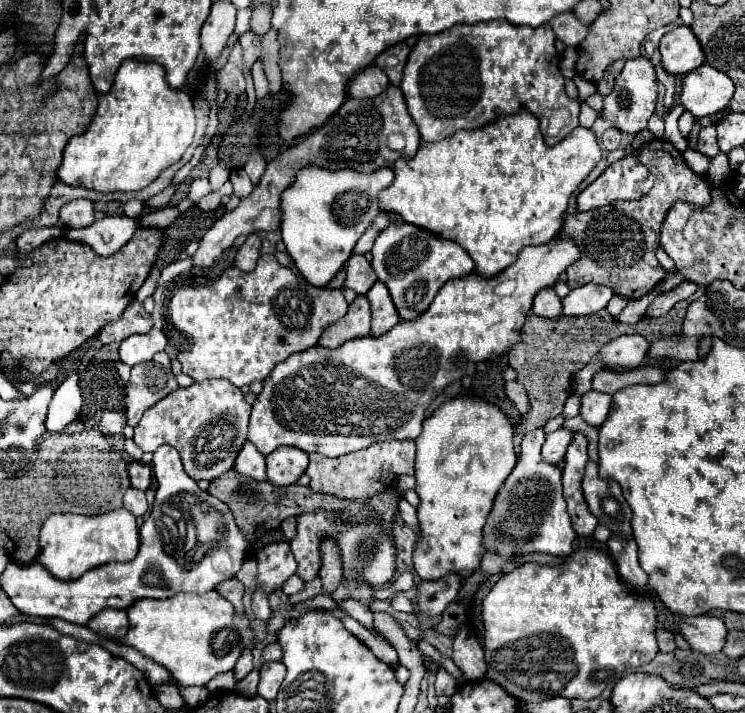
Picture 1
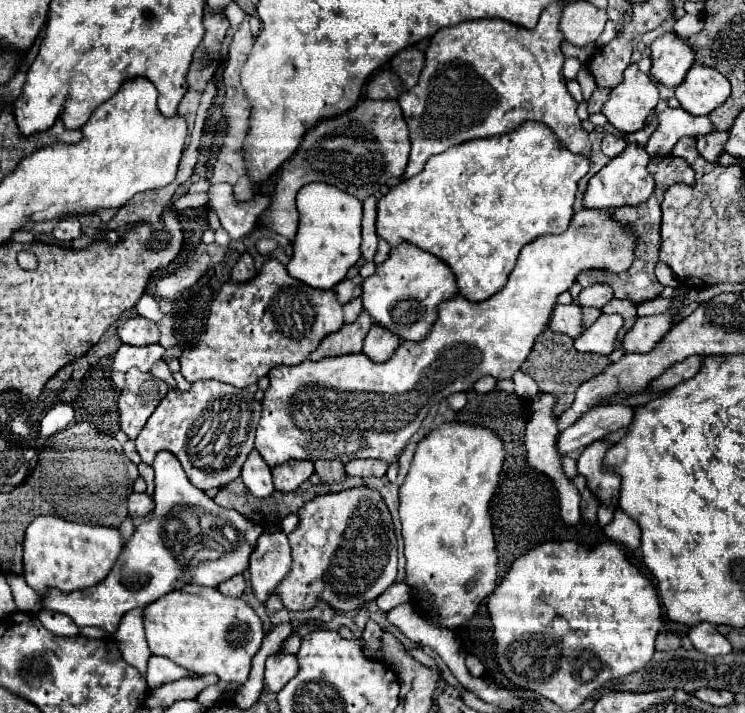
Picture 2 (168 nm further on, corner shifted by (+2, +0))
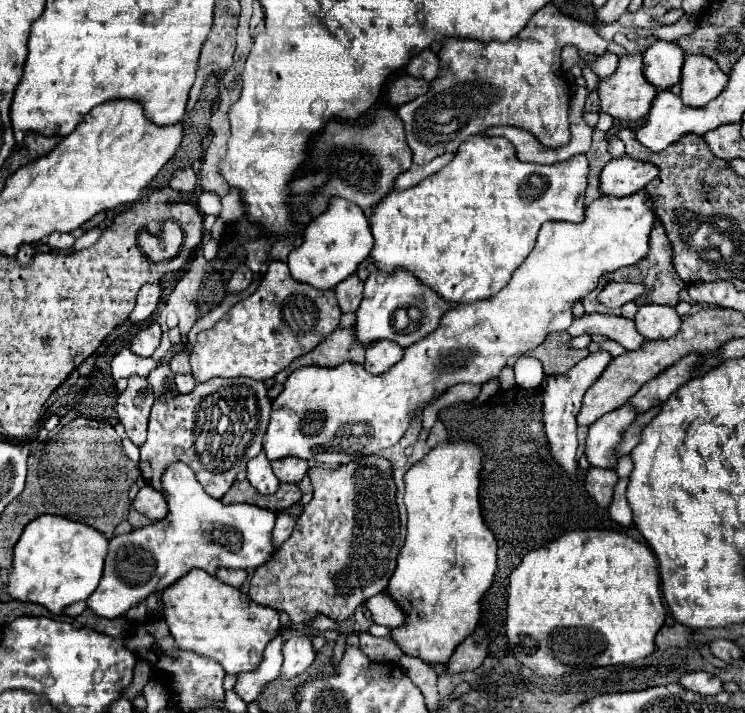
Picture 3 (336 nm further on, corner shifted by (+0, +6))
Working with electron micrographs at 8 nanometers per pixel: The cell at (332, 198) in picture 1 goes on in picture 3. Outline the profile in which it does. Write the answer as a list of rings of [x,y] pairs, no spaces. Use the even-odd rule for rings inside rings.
[[[332,197],[328,209],[304,227],[302,245],[288,255],[288,267],[296,281],[310,283],[316,289],[334,289],[370,255],[372,245],[374,239],[364,211],[354,203]]]

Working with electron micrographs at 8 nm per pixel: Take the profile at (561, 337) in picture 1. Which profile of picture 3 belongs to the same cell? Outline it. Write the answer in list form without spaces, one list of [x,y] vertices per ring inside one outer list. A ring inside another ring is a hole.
[[[550,333],[546,341],[532,351],[532,357],[544,365],[544,375],[560,375],[586,357],[586,351],[570,349],[570,339],[568,333]]]

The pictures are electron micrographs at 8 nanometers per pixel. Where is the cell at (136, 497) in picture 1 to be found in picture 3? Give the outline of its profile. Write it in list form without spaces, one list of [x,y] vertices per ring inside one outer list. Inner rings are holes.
[[[144,485],[144,487],[138,491],[132,507],[134,507],[136,511],[144,513],[146,517],[150,517],[152,521],[162,519],[162,517],[166,517],[166,513],[168,513],[164,495],[162,495],[160,491],[156,491],[152,485]]]

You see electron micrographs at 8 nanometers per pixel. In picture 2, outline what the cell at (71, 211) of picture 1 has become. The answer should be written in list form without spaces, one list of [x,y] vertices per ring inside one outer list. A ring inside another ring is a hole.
[[[62,219],[58,221],[58,225],[54,227],[52,235],[58,239],[58,241],[74,241],[80,237],[80,221],[78,219]]]

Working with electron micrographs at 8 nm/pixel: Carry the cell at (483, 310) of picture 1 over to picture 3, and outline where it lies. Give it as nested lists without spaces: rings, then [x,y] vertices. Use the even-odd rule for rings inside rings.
[[[638,191],[624,199],[598,197],[588,205],[582,223],[544,223],[538,231],[534,249],[498,295],[470,305],[452,307],[440,321],[438,329],[422,341],[406,347],[404,357],[386,373],[372,375],[360,363],[342,363],[338,367],[308,365],[294,369],[294,373],[284,381],[284,391],[272,401],[270,425],[264,435],[266,457],[274,461],[292,455],[306,461],[342,465],[396,445],[416,419],[418,409],[432,397],[444,393],[456,383],[486,383],[500,375],[510,357],[522,357],[534,351],[550,331],[566,331],[572,323],[572,303],[584,299],[604,273],[630,267],[646,257],[654,217],[654,205],[646,191]]]

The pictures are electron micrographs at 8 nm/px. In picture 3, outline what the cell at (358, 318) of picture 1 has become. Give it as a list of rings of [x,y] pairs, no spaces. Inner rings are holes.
[[[354,327],[336,329],[330,333],[318,347],[308,351],[306,355],[298,357],[292,367],[304,367],[304,365],[322,365],[322,367],[336,367],[344,361],[364,363],[364,345],[356,339]]]

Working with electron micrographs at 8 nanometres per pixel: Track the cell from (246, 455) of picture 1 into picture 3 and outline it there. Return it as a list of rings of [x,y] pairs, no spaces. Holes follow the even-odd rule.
[[[264,453],[256,455],[252,461],[248,461],[248,467],[246,467],[246,479],[264,495],[268,493],[276,493],[280,481],[276,479],[276,475],[272,473],[272,467],[270,467],[270,461]]]

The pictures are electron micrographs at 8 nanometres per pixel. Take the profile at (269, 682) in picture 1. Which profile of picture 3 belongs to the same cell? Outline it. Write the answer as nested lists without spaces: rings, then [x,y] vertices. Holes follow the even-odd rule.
[[[296,635],[290,637],[284,647],[282,647],[282,655],[284,655],[284,663],[282,663],[282,677],[298,677],[300,673],[304,673],[316,657],[316,651],[312,649],[312,643],[308,637],[304,635]]]

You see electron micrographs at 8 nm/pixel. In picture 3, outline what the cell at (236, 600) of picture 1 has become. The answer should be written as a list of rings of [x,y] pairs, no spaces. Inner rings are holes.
[[[218,569],[216,577],[218,577],[218,581],[240,589],[242,583],[246,581],[246,571],[244,569]]]

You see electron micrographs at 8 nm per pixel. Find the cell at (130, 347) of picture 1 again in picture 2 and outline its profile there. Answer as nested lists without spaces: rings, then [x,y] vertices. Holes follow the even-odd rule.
[[[122,345],[114,357],[114,371],[126,373],[128,369],[136,367],[140,371],[150,371],[156,361],[160,361],[164,355],[164,347],[150,345],[150,347],[130,347]]]

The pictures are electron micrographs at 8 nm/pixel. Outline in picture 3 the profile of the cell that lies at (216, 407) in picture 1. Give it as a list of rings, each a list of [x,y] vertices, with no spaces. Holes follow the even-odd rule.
[[[248,377],[210,379],[206,383],[198,383],[194,391],[186,395],[180,393],[170,399],[158,399],[152,405],[150,423],[148,423],[148,439],[140,447],[142,477],[160,491],[162,471],[172,461],[184,461],[196,473],[196,479],[200,481],[204,491],[220,499],[232,487],[236,475],[246,469],[246,463],[262,451],[262,437],[266,433],[268,419],[270,419],[270,399],[266,393],[266,385]]]

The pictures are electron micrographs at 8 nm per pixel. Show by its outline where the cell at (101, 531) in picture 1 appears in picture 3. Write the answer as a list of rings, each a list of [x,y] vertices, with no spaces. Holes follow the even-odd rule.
[[[40,515],[28,523],[14,547],[14,565],[6,591],[18,601],[32,601],[62,613],[64,607],[84,601],[102,579],[108,539],[98,529],[58,515]]]

